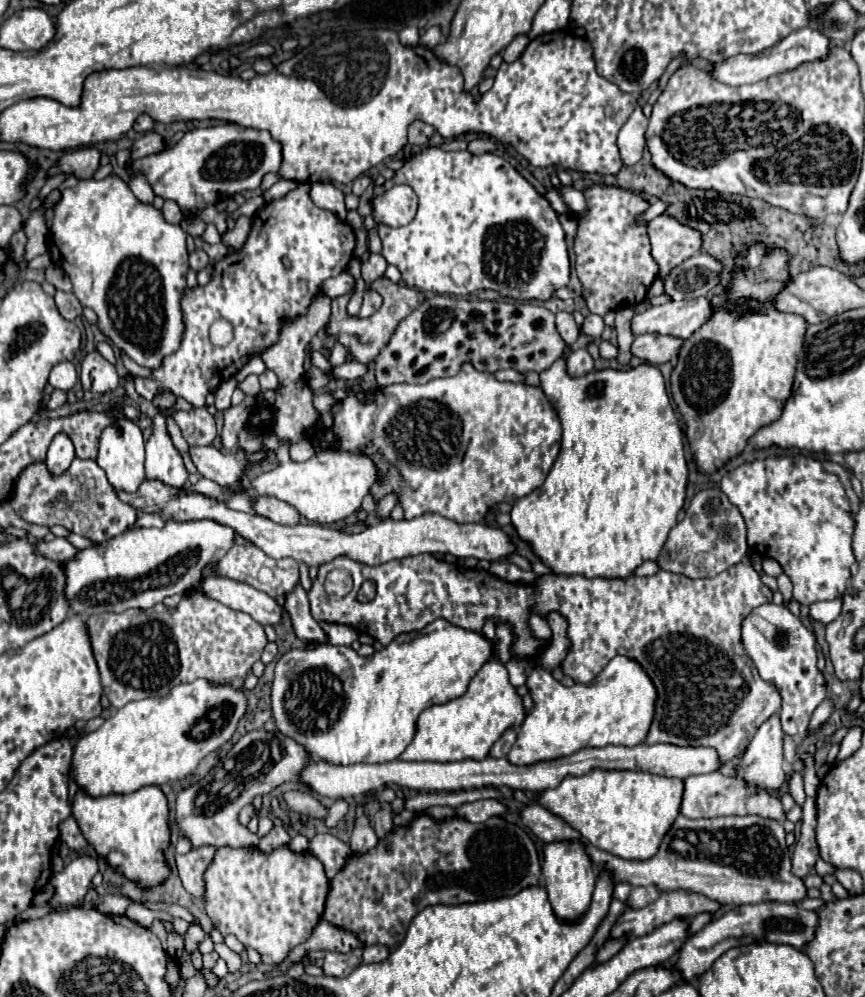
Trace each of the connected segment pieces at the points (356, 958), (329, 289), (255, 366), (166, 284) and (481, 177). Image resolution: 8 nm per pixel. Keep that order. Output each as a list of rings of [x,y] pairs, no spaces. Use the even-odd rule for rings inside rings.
[[[354,948],[346,954],[332,952],[332,954],[326,954],[324,960],[326,960],[324,966],[322,966],[324,974],[328,974],[328,976],[342,976],[342,974],[348,976],[362,962],[362,948]]]
[[[342,272],[342,274],[334,276],[334,278],[328,278],[322,284],[322,292],[326,296],[330,296],[330,298],[342,296],[342,294],[346,294],[350,290],[354,290],[354,278],[348,272]]]
[[[256,354],[256,356],[252,356],[252,358],[248,360],[248,364],[246,364],[244,368],[240,368],[240,370],[234,374],[234,378],[236,378],[238,382],[242,382],[246,376],[250,376],[250,374],[262,374],[264,370],[266,370],[264,360],[262,360],[260,354]]]
[[[116,176],[82,180],[76,188],[62,190],[52,210],[48,252],[52,262],[70,276],[72,292],[80,304],[96,312],[98,328],[118,352],[148,370],[160,368],[160,362],[164,362],[168,354],[174,354],[180,348],[180,338],[184,338],[180,298],[184,298],[188,274],[186,232],[180,226],[168,224],[154,206],[138,202],[132,190]]]
[[[430,146],[420,154],[414,154],[392,180],[374,188],[374,196],[390,190],[396,184],[408,184],[418,196],[416,218],[402,228],[388,228],[378,224],[382,238],[382,256],[388,264],[402,272],[408,286],[418,290],[430,290],[438,294],[472,294],[476,290],[496,290],[502,296],[514,300],[550,300],[550,294],[570,282],[570,256],[564,230],[558,222],[558,214],[550,202],[536,192],[536,188],[504,158],[496,154],[474,156],[464,152],[446,152]],[[466,264],[470,278],[464,284],[452,280],[452,268]]]

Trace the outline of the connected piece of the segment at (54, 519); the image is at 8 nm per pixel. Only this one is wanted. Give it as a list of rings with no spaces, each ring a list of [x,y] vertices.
[[[74,458],[70,468],[58,478],[48,474],[44,462],[28,466],[14,486],[10,504],[16,514],[30,524],[60,524],[70,532],[90,538],[92,542],[104,542],[112,536],[118,536],[136,520],[136,510],[118,500],[116,490],[106,480],[104,470],[94,460],[82,458]]]

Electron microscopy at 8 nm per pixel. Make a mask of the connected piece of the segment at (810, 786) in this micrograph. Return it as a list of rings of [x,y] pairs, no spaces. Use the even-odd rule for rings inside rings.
[[[804,754],[802,760],[804,760],[804,764],[806,764],[806,796],[816,798],[818,784],[820,784],[820,778],[816,776],[816,766],[814,766],[814,762],[812,762],[812,756],[808,756],[808,754]]]

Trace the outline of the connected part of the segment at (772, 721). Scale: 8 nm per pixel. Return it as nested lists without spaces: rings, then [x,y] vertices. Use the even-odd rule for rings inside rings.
[[[778,714],[770,716],[752,738],[748,750],[736,766],[736,776],[744,778],[748,786],[774,792],[786,784],[784,774],[784,732],[780,728]]]

